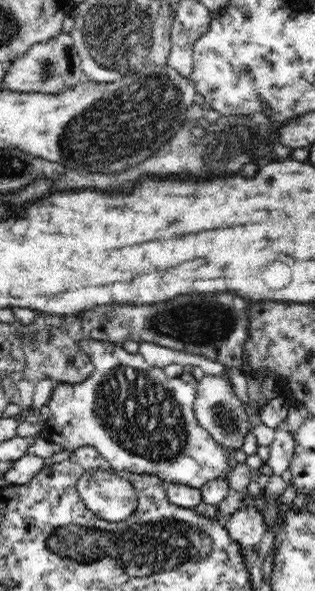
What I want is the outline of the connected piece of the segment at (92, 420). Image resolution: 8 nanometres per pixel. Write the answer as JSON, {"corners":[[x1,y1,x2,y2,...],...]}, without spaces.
{"corners":[[86,338,80,342,80,349,92,361,94,371,84,382,56,384,48,404,50,419,43,424,40,436,69,451,94,447,117,472,155,474,166,484,202,489,219,476,228,476,230,470,223,450,196,419,194,400,198,384,191,372,168,378,162,368,149,366,142,354,130,354,122,345,110,341]]}

